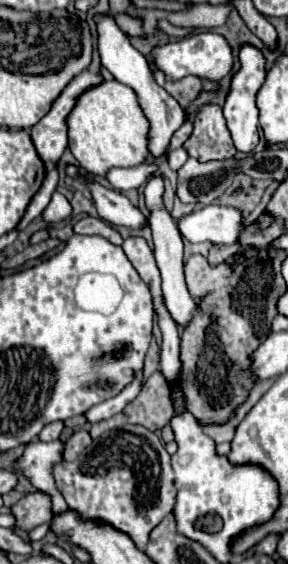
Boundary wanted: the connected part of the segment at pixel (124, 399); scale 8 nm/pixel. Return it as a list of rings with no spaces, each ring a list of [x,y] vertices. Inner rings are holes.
[[[142,371],[136,375],[136,381],[134,381],[132,385],[128,385],[124,391],[120,391],[116,397],[108,399],[108,401],[102,401],[100,405],[88,409],[88,411],[84,413],[86,421],[88,421],[88,423],[98,423],[98,421],[110,419],[110,417],[114,417],[116,413],[120,413],[120,411],[140,393],[140,387],[142,387],[142,385],[140,385],[140,379],[142,379]]]

